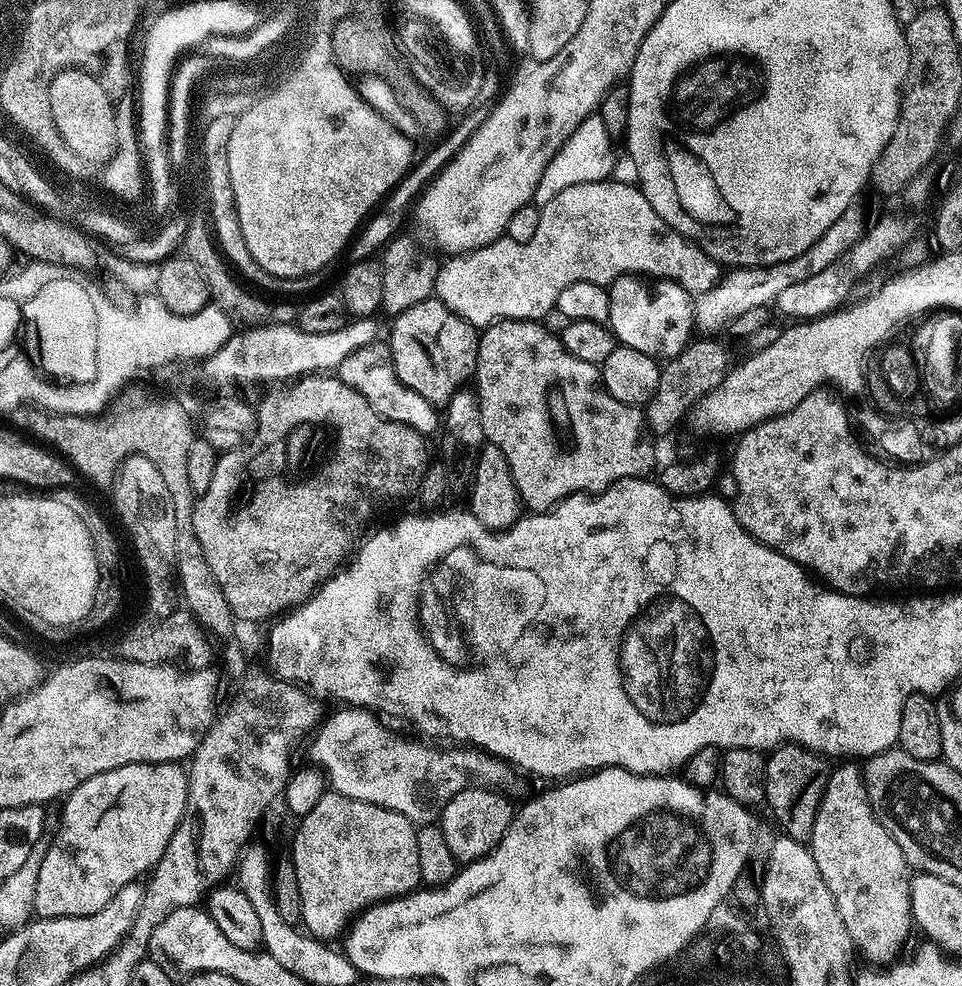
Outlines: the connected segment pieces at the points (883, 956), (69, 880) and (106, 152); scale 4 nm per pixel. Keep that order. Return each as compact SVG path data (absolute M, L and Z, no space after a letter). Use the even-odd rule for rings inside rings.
M840 762L840 764L831 769L828 774L828 781L826 782L826 790L822 802L818 806L818 814L814 818L814 830L812 831L812 838L810 847L812 850L812 857L814 862L818 862L818 874L822 874L822 882L826 882L826 886L830 890L830 894L834 898L834 902L838 906L838 914L842 914L842 922L846 922L846 930L850 934L853 945L875 965L884 966L891 963L898 955L900 943L908 936L908 931L913 931L914 921L912 918L912 903L910 902L910 886L912 881L910 879L910 869L906 858L902 854L902 850L898 846L898 842L894 842L894 838L886 830L886 826L882 826L882 822L872 813L872 803L868 800L866 794L866 786L864 785L864 773L861 765L856 762Z
M176 762L171 764L127 764L126 766L118 766L114 770L106 770L102 774L94 774L94 778L82 782L74 791L68 793L66 799L63 801L63 804L65 803L64 813L60 816L61 828L57 830L56 837L52 840L52 845L45 852L42 852L40 856L41 869L38 870L37 889L34 890L33 902L34 912L37 917L66 918L67 916L98 914L98 910L102 910L102 906L106 906L110 902L110 898L117 896L127 884L137 883L137 881L147 877L155 869L172 835L176 833L176 829L180 827L181 820L185 819L188 812L189 773L185 769L183 772L180 768L183 767Z
M66 68L50 82L50 107L55 126L75 153L95 162L107 162L116 149L116 105L96 78L82 68Z

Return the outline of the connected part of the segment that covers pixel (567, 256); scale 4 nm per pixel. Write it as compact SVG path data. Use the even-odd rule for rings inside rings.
M609 178L607 180L569 186L566 190L562 190L560 194L555 195L550 202L540 208L538 230L534 233L534 238L530 238L530 242L519 244L513 240L501 238L495 240L493 244L475 248L472 252L461 252L448 258L452 260L446 261L442 266L439 265L436 274L435 295L451 310L451 312L458 314L466 322L477 326L487 326L496 323L497 320L543 321L545 319L543 316L546 315L548 311L551 313L553 309L555 309L556 303L558 302L558 294L562 294L562 290L566 290L566 286L570 286L574 282L594 282L595 284L607 286L620 276L637 275L641 278L674 280L678 286L682 286L690 294L708 291L720 283L722 265L714 258L710 258L710 254L706 254L695 239L689 238L685 233L677 232L675 228L671 228L671 226L656 213L654 206L650 206L650 202L644 197L643 192L640 191L635 183L623 184L622 181L616 179L617 178Z

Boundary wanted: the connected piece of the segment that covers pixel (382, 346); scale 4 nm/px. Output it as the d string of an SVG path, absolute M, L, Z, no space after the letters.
M377 342L354 350L354 354L350 354L346 362L340 364L338 375L342 383L358 390L358 394L370 402L372 409L382 419L404 424L425 438L431 437L431 432L441 427L442 416L437 405L422 398L422 394L414 394L414 390L410 390L398 378L392 365L392 350L387 343Z

